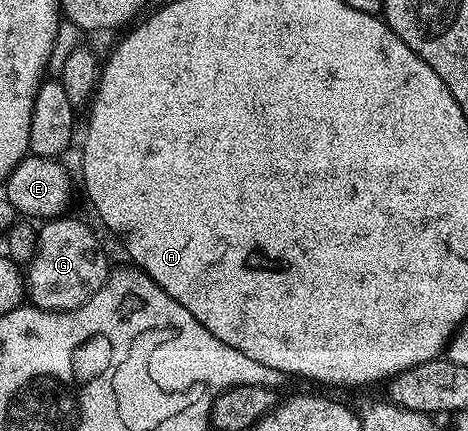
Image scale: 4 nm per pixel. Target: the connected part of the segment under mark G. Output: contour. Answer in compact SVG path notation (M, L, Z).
M71 218L49 219L38 228L37 249L25 271L30 302L46 311L72 311L85 305L105 285L109 274L107 255L98 237L81 220Z

